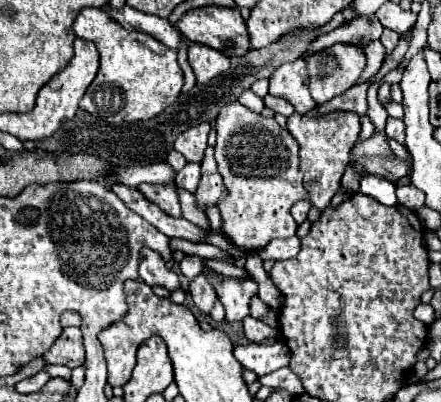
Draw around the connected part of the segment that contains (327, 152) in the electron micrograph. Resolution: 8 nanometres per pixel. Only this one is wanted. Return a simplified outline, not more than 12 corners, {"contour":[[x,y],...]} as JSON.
{"contour":[[294,113],[300,171],[312,205],[326,209],[340,191],[356,113]]}

